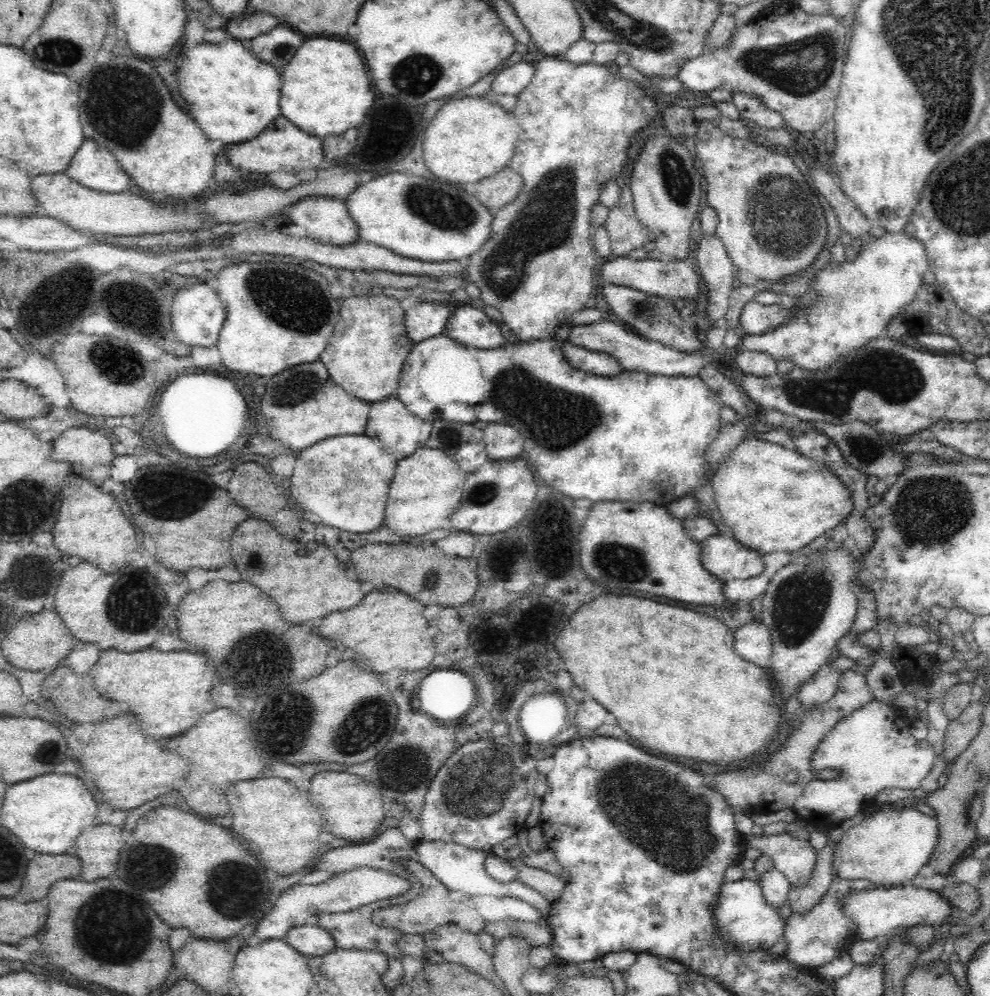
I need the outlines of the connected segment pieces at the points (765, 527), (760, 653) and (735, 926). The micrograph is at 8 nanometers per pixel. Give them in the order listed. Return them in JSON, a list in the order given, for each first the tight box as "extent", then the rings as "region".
[{"extent":[710,436,854,554],"region":[[[748,436],[746,440],[737,446],[736,450],[730,452],[730,455],[727,456],[724,463],[720,464],[713,472],[710,484],[714,490],[715,501],[718,504],[717,508],[720,511],[721,518],[728,527],[732,537],[738,540],[740,544],[744,544],[744,546],[758,551],[761,554],[776,552],[776,550],[794,552],[794,550],[810,544],[814,538],[822,536],[826,530],[830,530],[830,528],[834,528],[834,526],[838,526],[840,522],[845,521],[854,509],[851,491],[836,477],[836,474],[832,473],[832,470],[829,470],[824,464],[811,460],[807,458],[807,456],[803,456],[792,447],[760,440],[753,436]]]},{"extent":[733,620,772,669],"region":[[[752,620],[733,632],[733,649],[738,656],[759,667],[768,669],[772,642],[770,631],[762,623]]]},{"extent":[712,877,786,952],"region":[[[745,877],[736,881],[726,880],[720,886],[712,917],[714,917],[714,925],[719,930],[719,934],[723,936],[723,942],[733,944],[733,948],[737,948],[737,950],[743,948],[747,952],[754,948],[769,950],[784,937],[786,928],[786,921],[782,919],[778,909],[766,901],[758,879]]]}]

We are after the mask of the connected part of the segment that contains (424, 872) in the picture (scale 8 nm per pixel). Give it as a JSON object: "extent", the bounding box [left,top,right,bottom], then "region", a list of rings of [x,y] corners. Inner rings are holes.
{"extent":[372,860,484,935],"region":[[[406,860],[402,865],[412,873],[412,880],[420,884],[418,898],[404,904],[379,905],[379,908],[372,912],[372,922],[381,927],[396,928],[403,934],[424,935],[428,929],[433,928],[437,923],[449,923],[455,921],[464,931],[476,935],[482,930],[484,920],[476,911],[471,899],[463,899],[455,902],[450,899],[450,891],[440,882],[432,871],[426,869],[418,860]],[[416,879],[416,881],[415,881]]]}

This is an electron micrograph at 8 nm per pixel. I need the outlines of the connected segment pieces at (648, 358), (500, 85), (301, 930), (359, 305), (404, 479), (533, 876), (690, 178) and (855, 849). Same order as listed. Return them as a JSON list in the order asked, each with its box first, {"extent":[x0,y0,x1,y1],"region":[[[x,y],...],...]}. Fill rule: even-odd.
[{"extent":[567,319,727,377],"region":[[[605,319],[593,322],[592,324],[571,326],[567,341],[574,346],[581,346],[586,350],[605,352],[610,354],[610,356],[614,356],[620,365],[622,365],[623,370],[626,371],[646,372],[651,375],[661,374],[664,376],[691,377],[696,376],[698,371],[708,363],[720,366],[722,355],[718,348],[723,344],[726,331],[727,327],[723,324],[712,326],[712,329],[706,335],[704,348],[700,352],[694,352],[694,354],[674,350],[652,339],[645,340],[630,331],[626,331],[626,328],[620,326],[620,324]]]},{"extent":[492,59,535,96],"region":[[[523,59],[512,66],[506,67],[492,77],[492,96],[497,94],[512,94],[518,96],[533,79],[535,65],[530,60]]]},{"extent":[284,922,336,958],"region":[[[314,922],[295,926],[286,934],[284,941],[306,958],[323,956],[336,949],[332,934]]]},{"extent":[320,292,417,402],"region":[[[385,292],[379,295],[356,295],[340,300],[340,322],[334,330],[320,360],[326,364],[332,380],[342,386],[348,394],[366,402],[376,402],[396,392],[402,367],[410,354],[412,347],[417,343],[406,334],[404,324],[405,311],[400,307],[400,301]]]},{"extent":[384,446,466,538],"region":[[[426,446],[418,448],[408,458],[402,458],[396,466],[396,474],[390,484],[384,524],[394,534],[410,538],[440,528],[458,508],[466,476],[459,465],[442,450]]]},{"extent":[505,857,566,901],"region":[[[520,857],[505,861],[517,870],[518,881],[536,890],[549,901],[556,901],[566,886],[566,881],[560,877],[542,869],[530,867],[524,864]]]},{"extent":[628,133,702,260],"region":[[[669,133],[666,136],[648,136],[648,140],[644,142],[634,162],[628,185],[632,191],[634,210],[638,220],[649,230],[651,242],[664,258],[690,260],[689,256],[693,254],[690,252],[690,226],[700,208],[700,198],[702,198],[700,180],[702,180],[702,171],[698,169],[696,157],[680,141]]]},{"extent":[834,805,939,886],"region":[[[909,805],[883,808],[846,830],[834,850],[834,872],[847,879],[866,879],[877,886],[906,886],[927,864],[939,837],[938,821]]]}]

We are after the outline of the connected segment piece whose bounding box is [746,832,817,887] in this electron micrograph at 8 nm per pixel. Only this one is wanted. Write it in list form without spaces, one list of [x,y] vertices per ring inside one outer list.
[[[788,833],[746,837],[752,848],[770,856],[773,866],[786,875],[792,887],[803,885],[815,867],[816,850],[809,839],[798,839]]]

